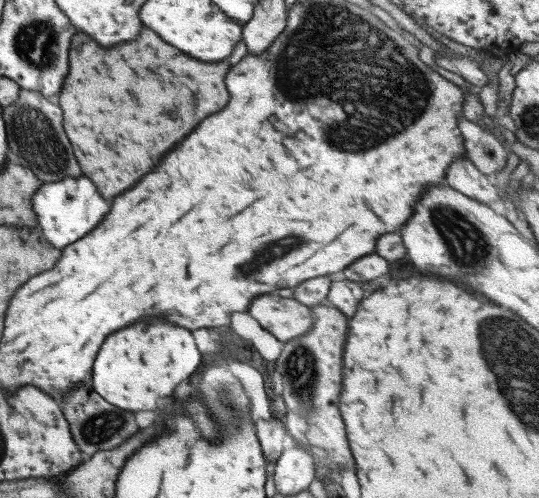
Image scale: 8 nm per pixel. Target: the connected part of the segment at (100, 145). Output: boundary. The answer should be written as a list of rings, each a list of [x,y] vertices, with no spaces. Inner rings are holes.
[[[145,26],[139,29],[133,42],[123,42],[109,50],[97,46],[89,36],[75,33],[73,46],[69,46],[69,72],[59,98],[54,100],[59,100],[59,108],[63,110],[63,130],[69,144],[73,144],[71,150],[81,164],[81,172],[97,184],[98,193],[104,199],[110,201],[119,192],[131,188],[127,184],[135,184],[139,176],[147,174],[199,120],[227,104],[224,78],[230,66],[226,59],[208,63],[191,58],[165,44]],[[111,96],[121,102],[117,106],[137,108],[135,126],[133,112],[111,110]],[[149,120],[155,136],[151,140]]]

